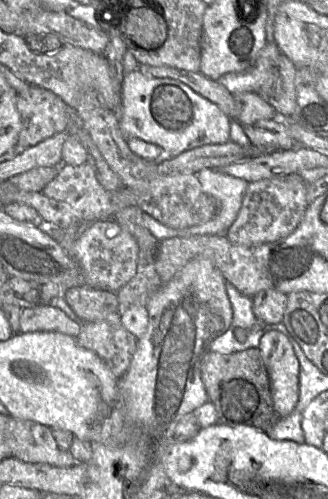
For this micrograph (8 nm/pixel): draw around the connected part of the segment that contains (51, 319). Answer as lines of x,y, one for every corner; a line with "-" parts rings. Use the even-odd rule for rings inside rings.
39,304
22,309
20,314
19,333
36,331
59,332
76,338
80,333
80,325
59,308

